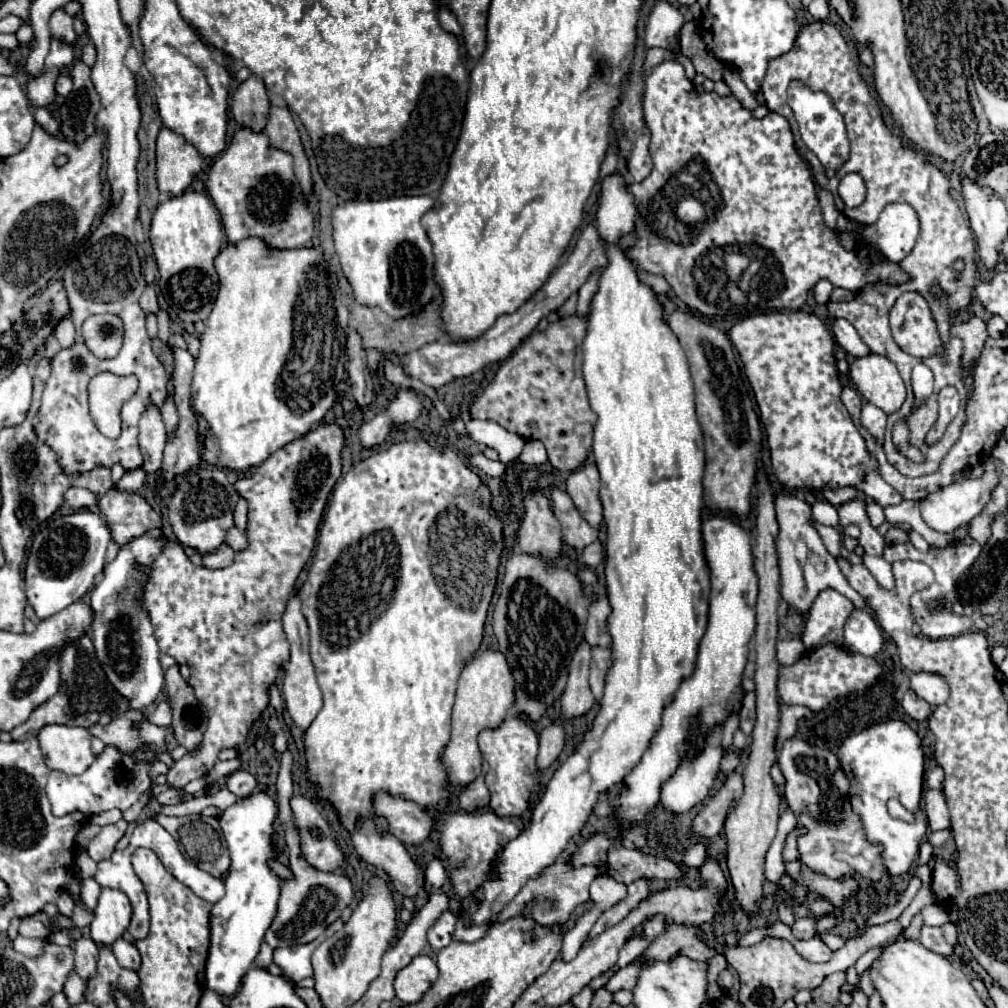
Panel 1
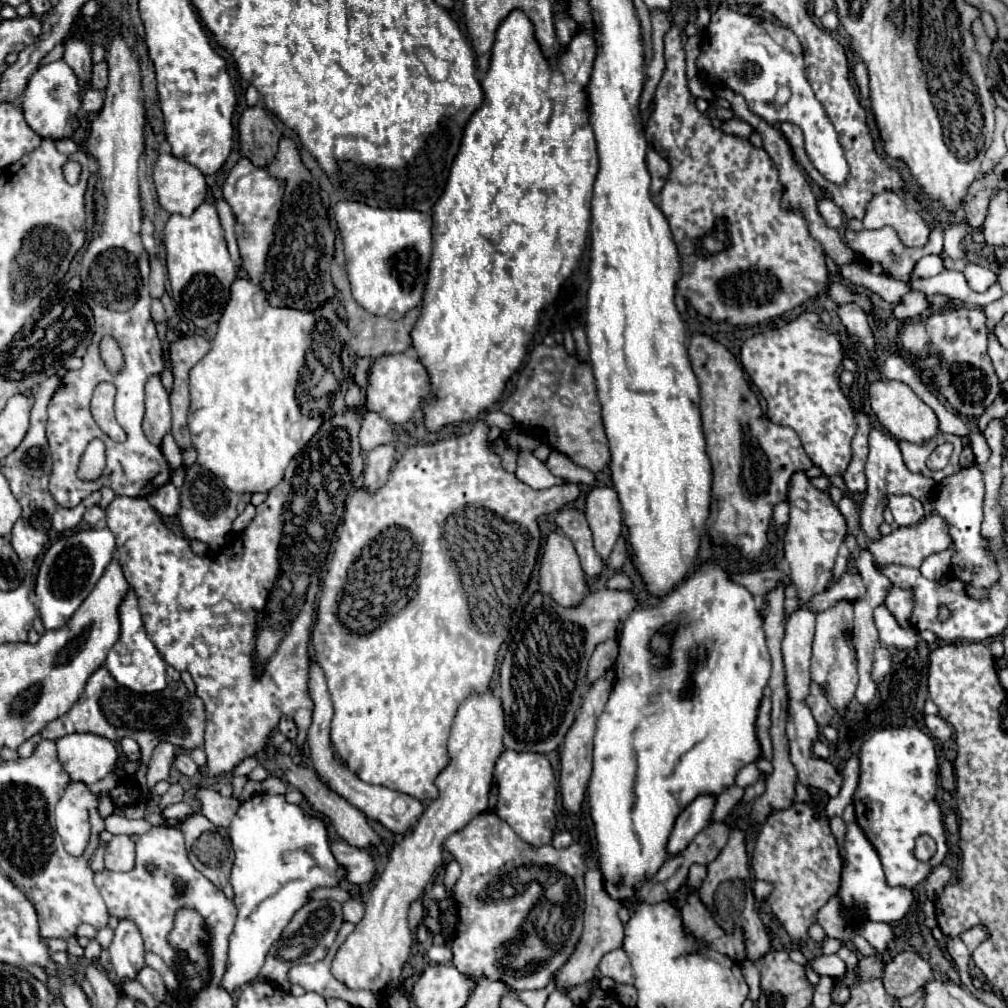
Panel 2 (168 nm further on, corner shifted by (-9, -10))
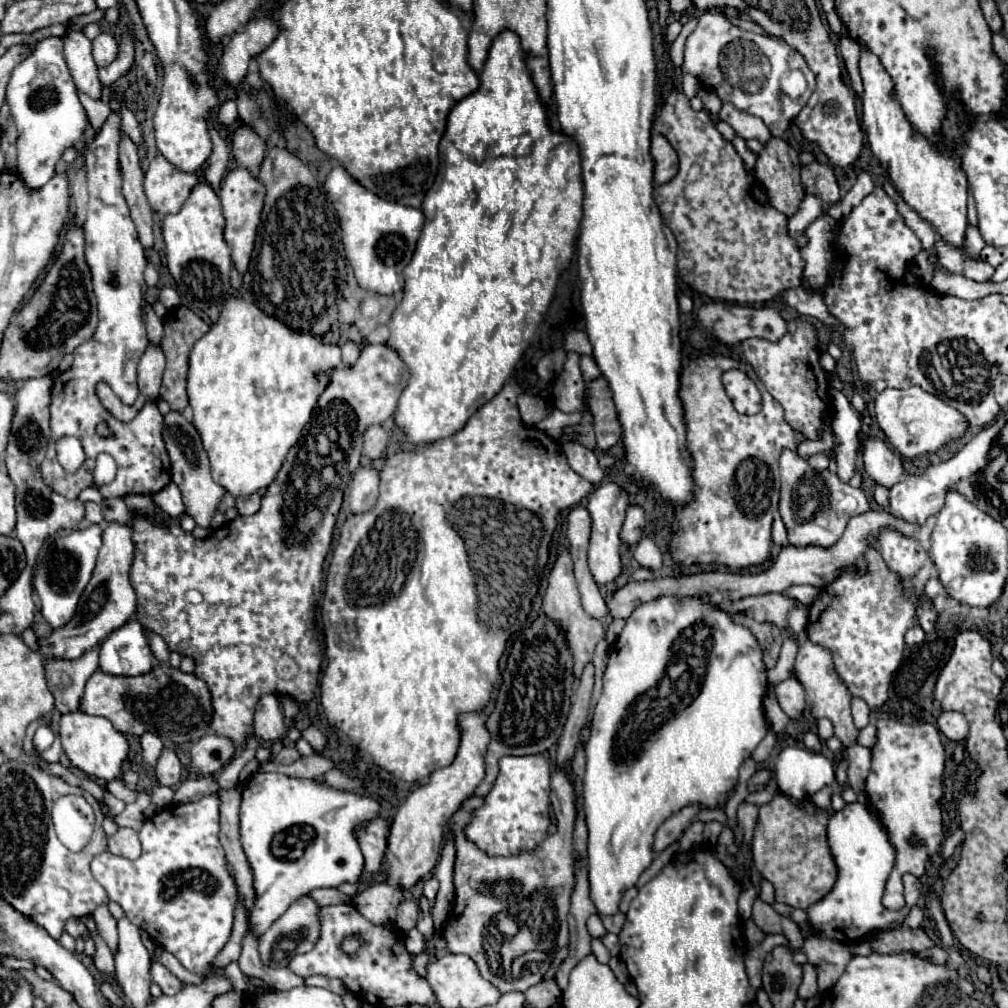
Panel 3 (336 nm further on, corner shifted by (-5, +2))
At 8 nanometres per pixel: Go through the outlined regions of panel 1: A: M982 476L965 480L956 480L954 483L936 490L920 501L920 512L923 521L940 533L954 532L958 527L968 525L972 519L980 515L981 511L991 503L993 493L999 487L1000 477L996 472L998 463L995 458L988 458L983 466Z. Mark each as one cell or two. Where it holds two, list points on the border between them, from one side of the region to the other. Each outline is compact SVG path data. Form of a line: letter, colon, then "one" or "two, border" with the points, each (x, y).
A: one

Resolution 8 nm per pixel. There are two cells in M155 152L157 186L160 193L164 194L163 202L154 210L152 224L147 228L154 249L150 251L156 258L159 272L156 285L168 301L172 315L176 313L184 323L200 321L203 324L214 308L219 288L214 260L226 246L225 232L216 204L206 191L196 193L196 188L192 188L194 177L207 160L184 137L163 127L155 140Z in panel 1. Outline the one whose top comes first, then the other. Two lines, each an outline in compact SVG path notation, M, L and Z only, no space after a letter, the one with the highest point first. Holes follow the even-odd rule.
M163 127L155 140L155 152L157 186L164 197L179 197L192 189L202 163L207 163L184 137Z
M186 190L179 197L164 197L151 218L151 254L156 258L159 278L156 285L168 301L170 313L178 315L184 323L205 322L214 308L219 288L219 277L214 260L226 246L225 232L216 204L206 191Z

